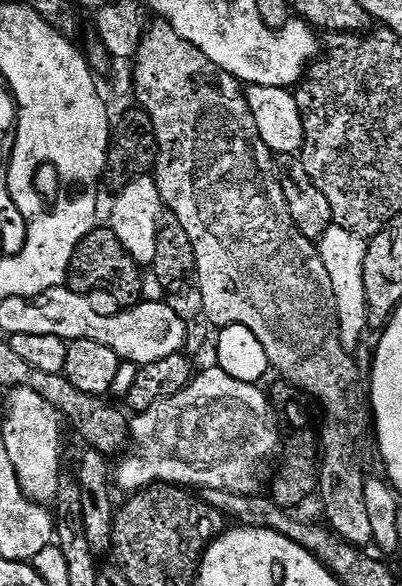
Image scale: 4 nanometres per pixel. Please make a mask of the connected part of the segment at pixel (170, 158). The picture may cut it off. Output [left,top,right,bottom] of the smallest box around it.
[132,19,373,549]

